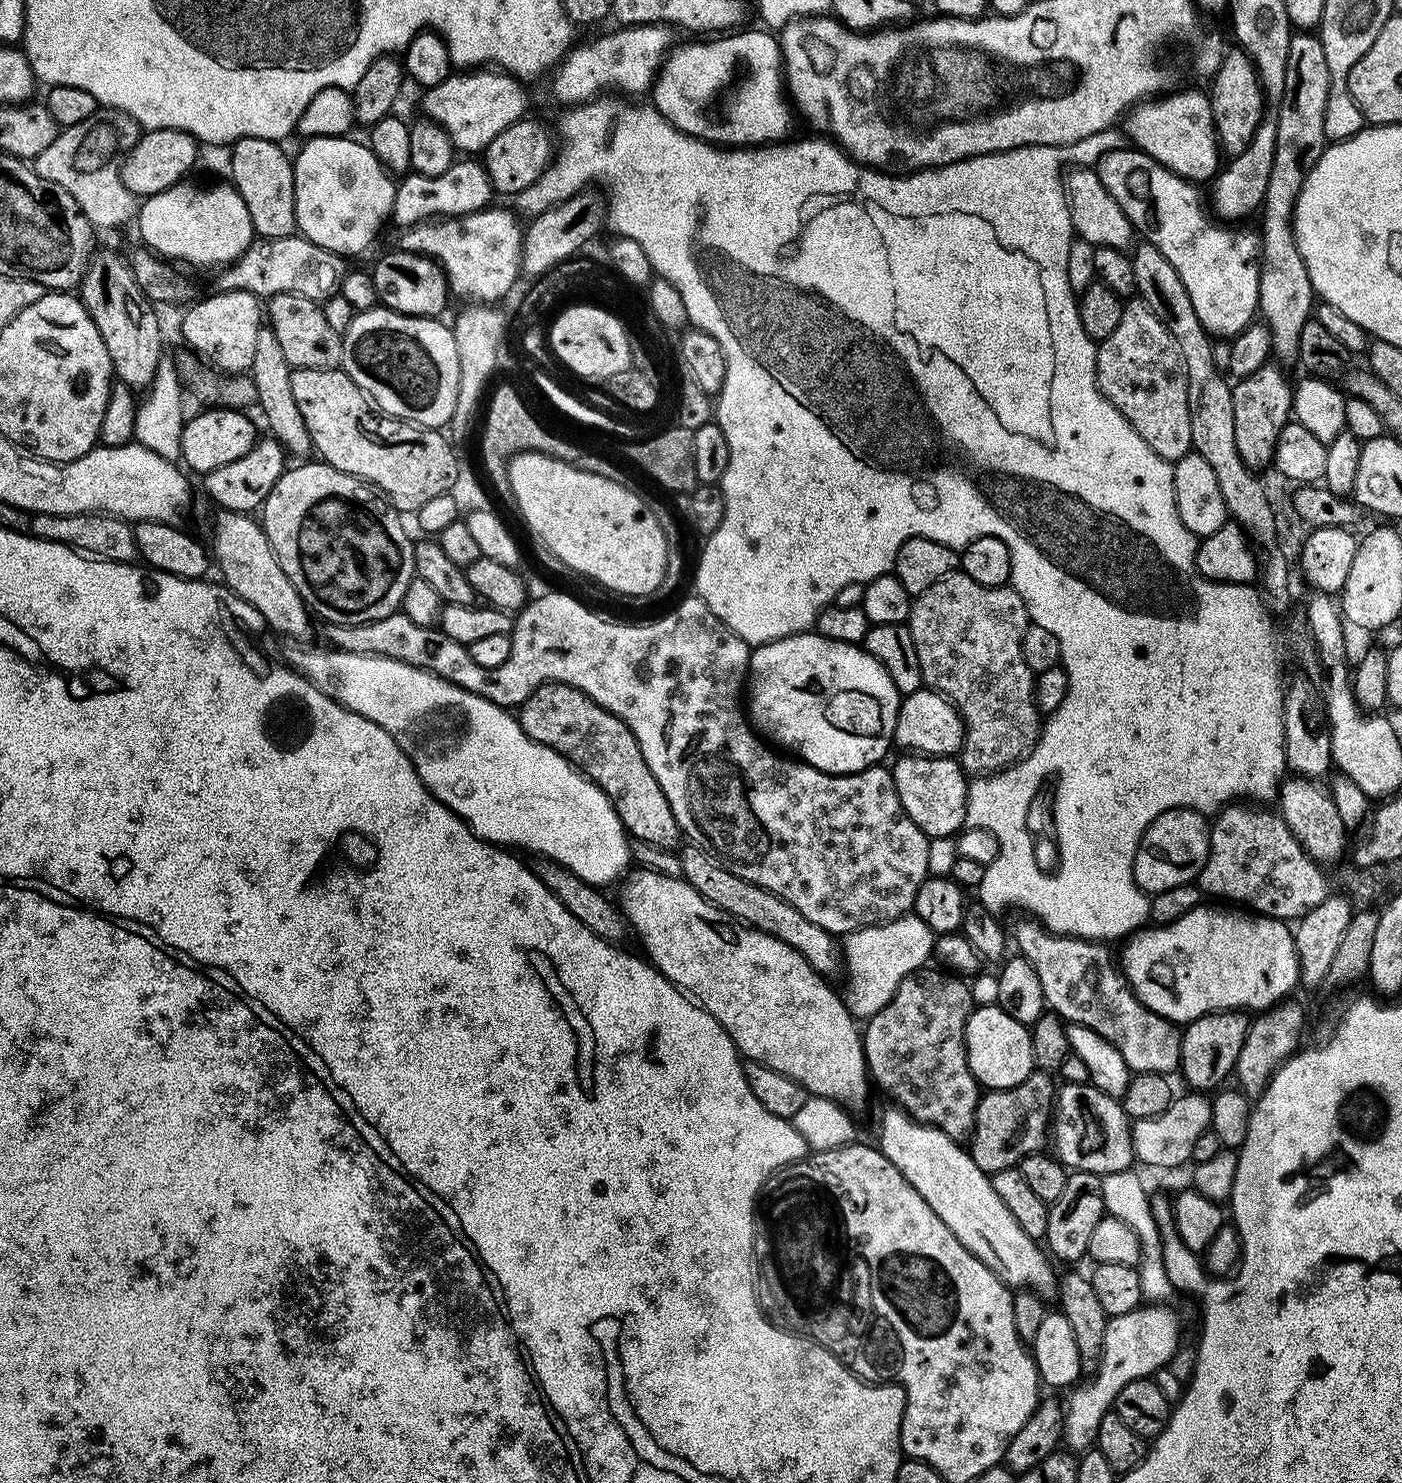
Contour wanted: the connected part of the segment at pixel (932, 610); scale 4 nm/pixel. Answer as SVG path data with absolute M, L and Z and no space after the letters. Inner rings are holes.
M957 570L913 599L906 623L914 638L914 650L918 650L924 684L948 697L964 721L964 747L958 759L965 773L979 778L1008 768L1021 756L1027 756L1040 736L1042 713L1036 706L1035 675L1022 654L1022 638L1030 623L1024 599L1011 586L982 586Z

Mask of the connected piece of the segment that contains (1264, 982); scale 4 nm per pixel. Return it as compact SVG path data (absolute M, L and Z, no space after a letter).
M1201 906L1190 910L1190 914L1182 914L1178 922L1145 926L1127 937L1123 945L1124 953L1118 956L1132 993L1147 1008L1154 1010L1154 1014L1177 1026L1187 1026L1192 1020L1211 1012L1247 1010L1259 1014L1289 999L1293 995L1292 991L1300 984L1299 958L1295 950L1293 929L1285 921L1253 914L1248 910L1237 910L1232 906L1216 907L1220 908Z

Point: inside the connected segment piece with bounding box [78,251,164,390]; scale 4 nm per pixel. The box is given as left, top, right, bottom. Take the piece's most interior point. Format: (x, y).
(125, 317)

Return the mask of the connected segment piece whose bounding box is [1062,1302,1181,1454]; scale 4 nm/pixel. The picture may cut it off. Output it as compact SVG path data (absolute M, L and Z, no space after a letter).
M1152 1302L1130 1310L1130 1314L1111 1317L1106 1326L1106 1343L1102 1345L1098 1370L1067 1393L1063 1447L1072 1454L1089 1451L1096 1443L1098 1425L1106 1413L1113 1411L1123 1388L1135 1380L1149 1379L1156 1374L1152 1372L1159 1368L1160 1371L1167 1369L1170 1358L1180 1347L1180 1328L1176 1325L1176 1316L1163 1303Z

